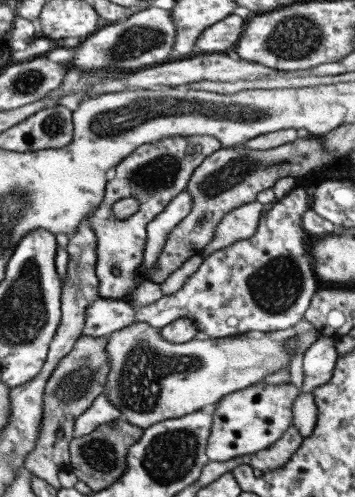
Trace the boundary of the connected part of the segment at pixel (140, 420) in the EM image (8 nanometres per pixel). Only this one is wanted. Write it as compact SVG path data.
M139 321L116 330L106 339L105 348L110 369L103 393L107 395L108 401L119 410L121 419L140 429L165 419L179 418L200 410L207 404L215 405L225 394L258 383L280 368L289 369L289 362L291 362L290 354L284 347L284 340L288 340L293 335L290 328L267 333L241 333L211 340L191 339L179 344L163 340L158 332L159 329Z

